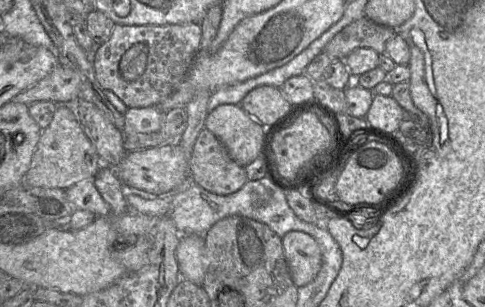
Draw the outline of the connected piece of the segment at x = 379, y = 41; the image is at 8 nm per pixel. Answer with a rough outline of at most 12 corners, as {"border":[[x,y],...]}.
{"border":[[365,16],[352,22],[325,46],[334,61],[357,48],[384,53],[396,29]]}

